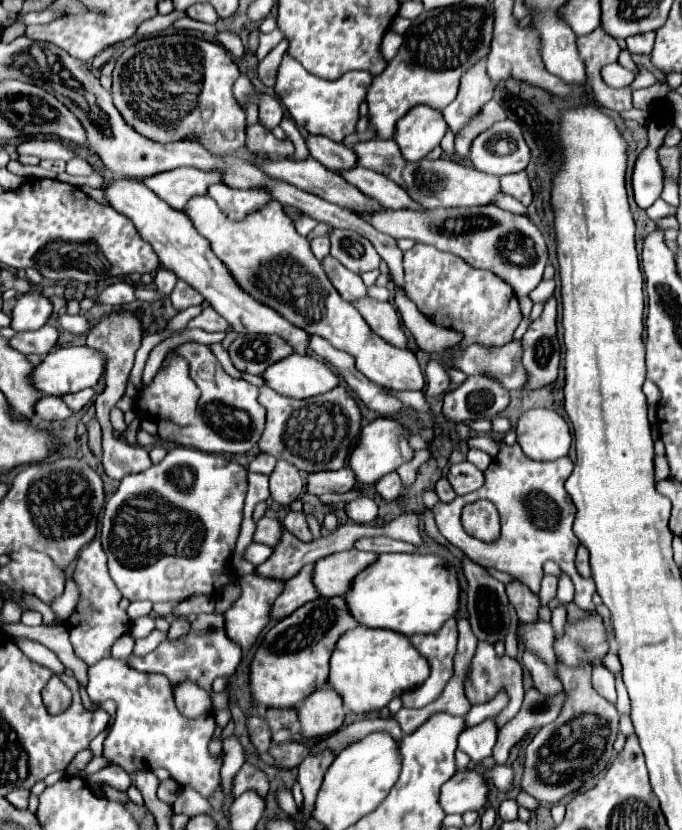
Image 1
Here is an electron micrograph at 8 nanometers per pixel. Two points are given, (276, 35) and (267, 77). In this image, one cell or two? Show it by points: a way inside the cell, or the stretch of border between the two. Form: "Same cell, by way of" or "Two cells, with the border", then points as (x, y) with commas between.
Two cells, with the border (260, 60), (264, 59), (268, 53), (271, 53), (278, 46), (278, 43), (285, 38)

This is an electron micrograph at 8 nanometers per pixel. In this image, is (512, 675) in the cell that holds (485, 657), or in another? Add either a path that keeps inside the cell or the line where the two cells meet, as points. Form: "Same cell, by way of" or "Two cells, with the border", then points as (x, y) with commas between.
Same cell, by way of (497, 670)

